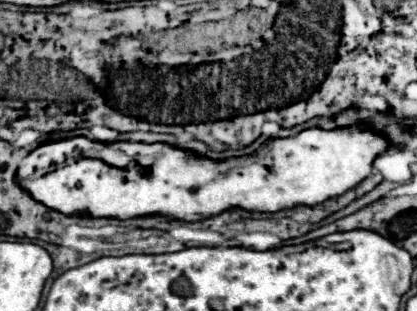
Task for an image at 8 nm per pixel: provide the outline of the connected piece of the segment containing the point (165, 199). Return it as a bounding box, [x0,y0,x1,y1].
[17,124,389,222]

